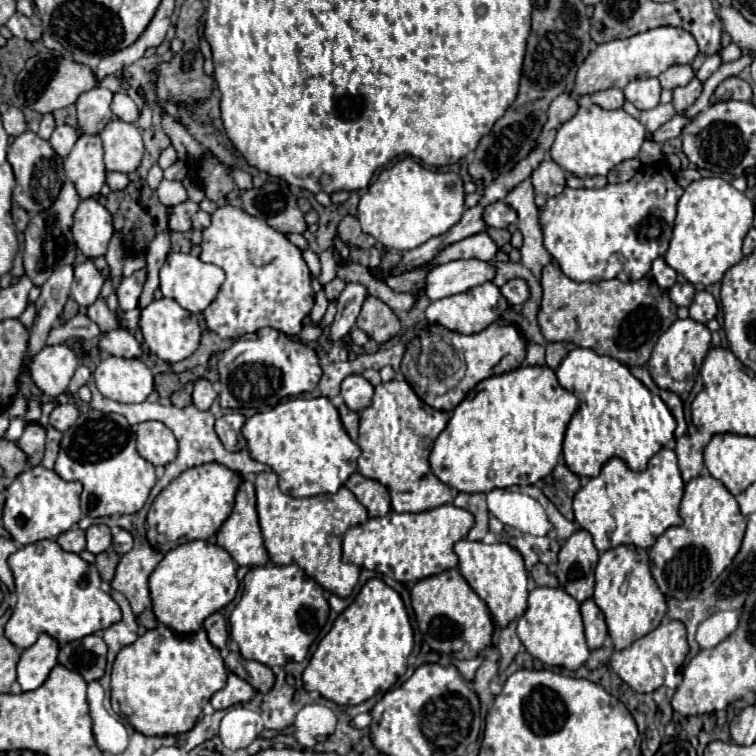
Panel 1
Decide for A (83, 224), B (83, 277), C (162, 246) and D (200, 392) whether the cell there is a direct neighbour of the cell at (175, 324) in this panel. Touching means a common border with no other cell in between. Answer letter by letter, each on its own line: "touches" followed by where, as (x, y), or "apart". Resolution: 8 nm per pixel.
A: apart
B: apart
C: touches (149, 302)
D: apart

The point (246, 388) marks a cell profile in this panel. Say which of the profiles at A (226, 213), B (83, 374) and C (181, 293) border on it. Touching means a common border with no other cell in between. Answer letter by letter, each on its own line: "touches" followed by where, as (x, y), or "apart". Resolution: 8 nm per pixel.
A: touches (267, 326)
B: apart
C: apart

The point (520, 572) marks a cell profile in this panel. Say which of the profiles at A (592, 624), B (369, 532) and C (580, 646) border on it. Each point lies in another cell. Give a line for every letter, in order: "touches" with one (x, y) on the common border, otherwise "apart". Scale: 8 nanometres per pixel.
A: apart
B: touches (455, 552)
C: touches (526, 604)

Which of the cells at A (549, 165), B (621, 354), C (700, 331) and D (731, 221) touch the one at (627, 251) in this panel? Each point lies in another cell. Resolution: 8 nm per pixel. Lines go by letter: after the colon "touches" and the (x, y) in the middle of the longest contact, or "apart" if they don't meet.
A: touches (557, 194)
B: touches (594, 281)
C: apart
D: touches (673, 222)

